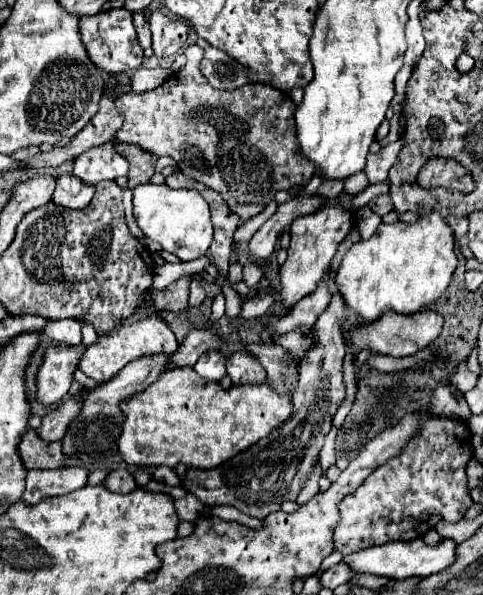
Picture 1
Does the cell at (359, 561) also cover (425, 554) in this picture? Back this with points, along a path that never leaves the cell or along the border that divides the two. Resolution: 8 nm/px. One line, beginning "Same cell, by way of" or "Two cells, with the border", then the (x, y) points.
Same cell, by way of (392, 563)

